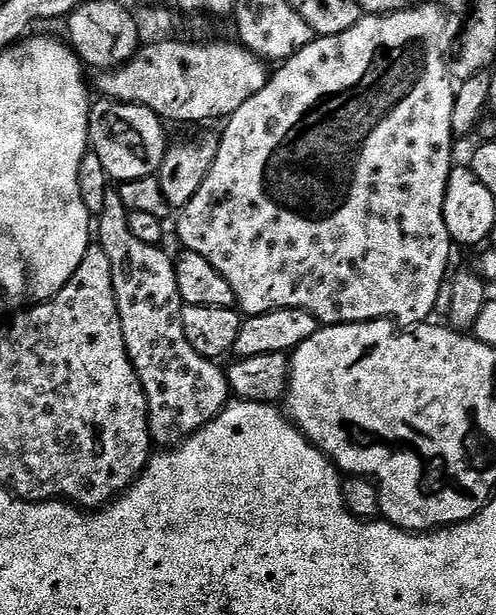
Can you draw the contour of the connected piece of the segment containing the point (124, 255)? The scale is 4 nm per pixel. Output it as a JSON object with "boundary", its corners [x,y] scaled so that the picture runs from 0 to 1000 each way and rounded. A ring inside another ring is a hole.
{"boundary":[[[222,311],[214,317],[214,337],[206,337],[198,350],[198,395],[222,420],[230,447],[230,480],[238,512],[246,519],[254,571],[286,623],[286,636],[298,657],[298,699],[317,725],[353,727],[375,712],[389,711],[452,667],[464,650],[460,610],[450,598],[435,595],[442,592],[433,585],[399,577],[399,571],[383,564],[383,551],[375,551],[375,538],[367,538],[367,491],[349,420],[337,418],[329,403],[284,395],[262,376],[258,350],[258,340],[246,330],[240,312]]]}

